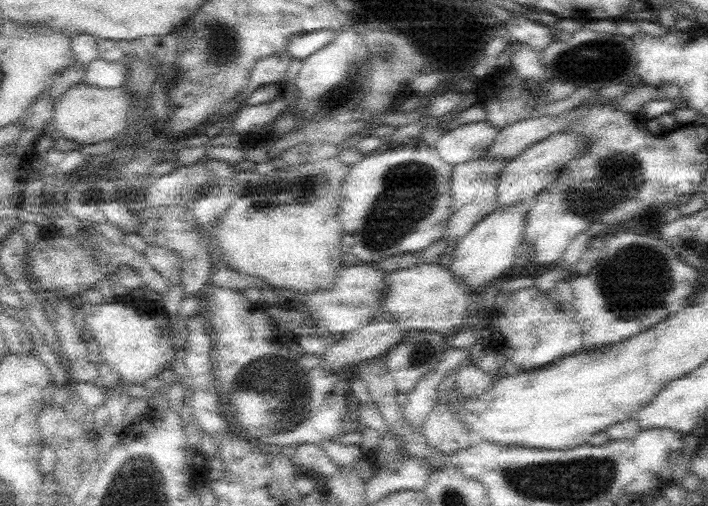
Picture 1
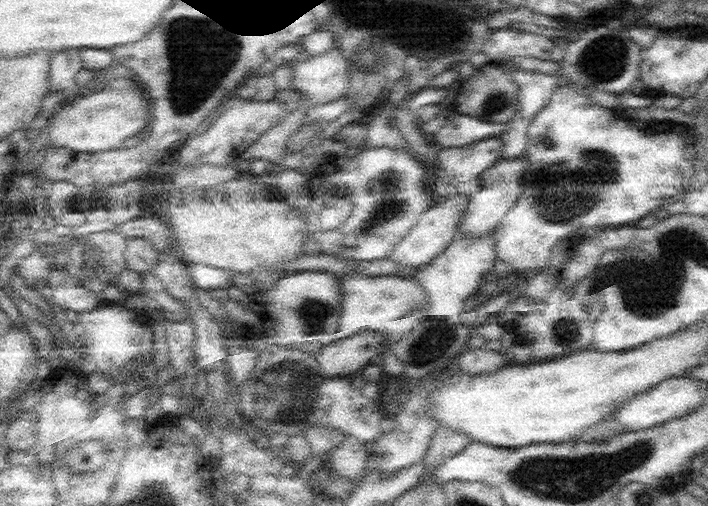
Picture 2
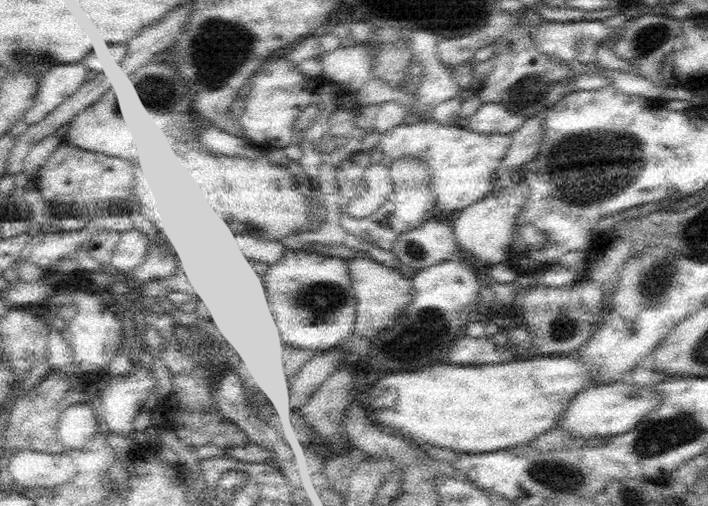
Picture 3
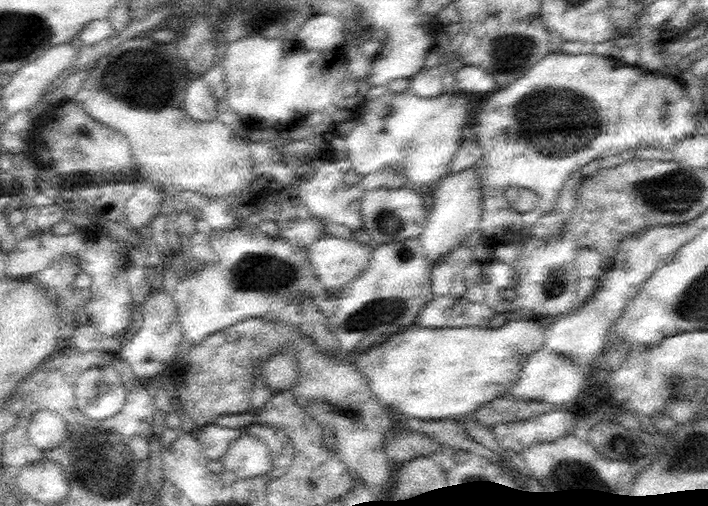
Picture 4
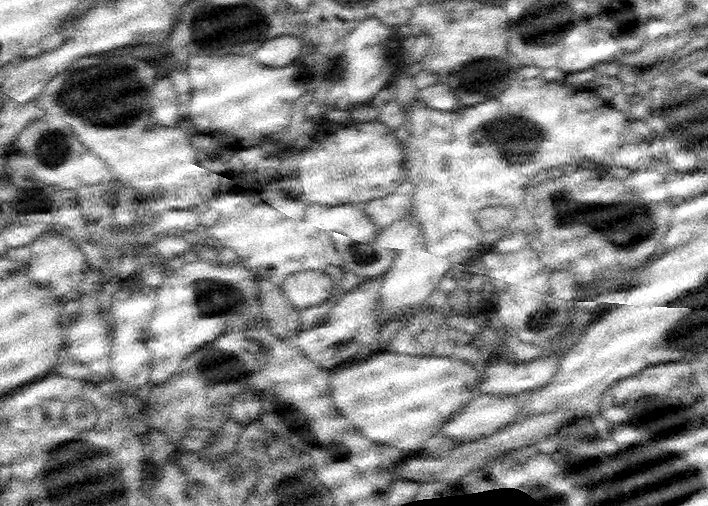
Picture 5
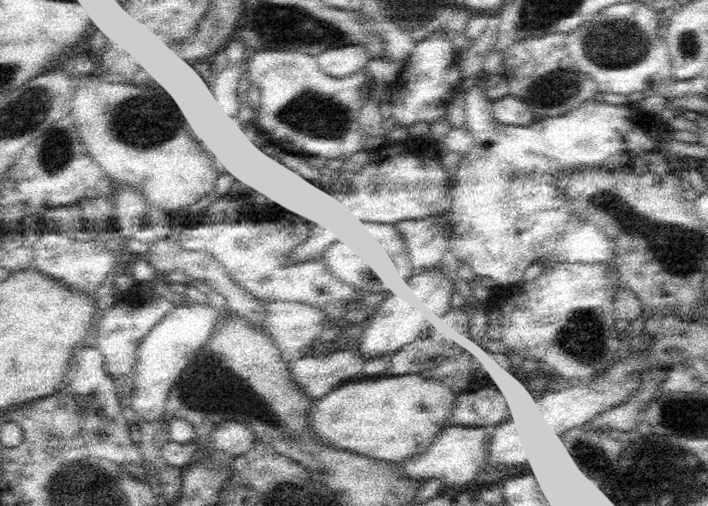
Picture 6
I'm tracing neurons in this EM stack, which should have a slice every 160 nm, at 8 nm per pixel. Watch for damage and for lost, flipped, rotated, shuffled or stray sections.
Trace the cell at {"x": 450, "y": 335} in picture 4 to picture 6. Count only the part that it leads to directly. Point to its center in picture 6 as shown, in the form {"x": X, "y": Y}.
{"x": 388, "y": 419}

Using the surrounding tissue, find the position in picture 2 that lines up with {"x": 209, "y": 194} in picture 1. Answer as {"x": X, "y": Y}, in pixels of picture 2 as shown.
{"x": 195, "y": 198}

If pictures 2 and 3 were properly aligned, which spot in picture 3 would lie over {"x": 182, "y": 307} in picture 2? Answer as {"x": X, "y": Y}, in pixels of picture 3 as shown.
{"x": 173, "y": 315}

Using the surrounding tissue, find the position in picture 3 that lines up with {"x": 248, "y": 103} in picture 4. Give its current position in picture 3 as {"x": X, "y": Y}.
{"x": 274, "y": 127}

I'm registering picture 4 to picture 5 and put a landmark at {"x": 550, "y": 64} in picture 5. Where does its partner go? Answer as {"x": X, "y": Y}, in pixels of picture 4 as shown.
{"x": 588, "y": 42}

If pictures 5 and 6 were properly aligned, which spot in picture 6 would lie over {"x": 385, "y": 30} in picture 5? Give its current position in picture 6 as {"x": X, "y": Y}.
{"x": 452, "y": 39}

